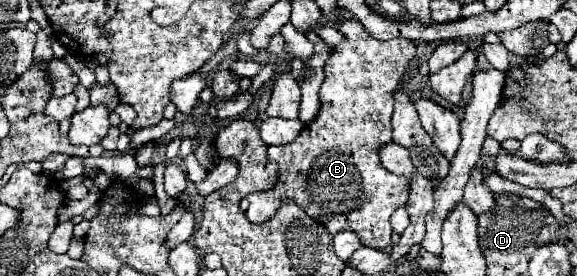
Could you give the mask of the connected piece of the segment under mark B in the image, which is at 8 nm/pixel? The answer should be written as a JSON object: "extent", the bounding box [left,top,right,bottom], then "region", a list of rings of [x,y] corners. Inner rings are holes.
{"extent":[240,20,416,252],"region":[[[358,20],[340,22],[338,32],[344,36],[344,42],[334,48],[324,66],[326,80],[320,86],[322,112],[312,122],[308,122],[290,144],[268,146],[270,160],[280,166],[280,184],[266,192],[248,194],[240,206],[246,218],[258,224],[270,220],[278,206],[290,198],[302,208],[306,208],[306,212],[314,216],[314,220],[324,224],[332,234],[340,230],[352,230],[358,234],[362,246],[384,252],[390,246],[390,216],[408,200],[408,180],[386,170],[380,162],[378,152],[384,144],[392,141],[394,92],[398,90],[402,76],[406,74],[406,66],[416,56],[416,44],[408,38],[394,38],[390,42],[374,40]]]}

